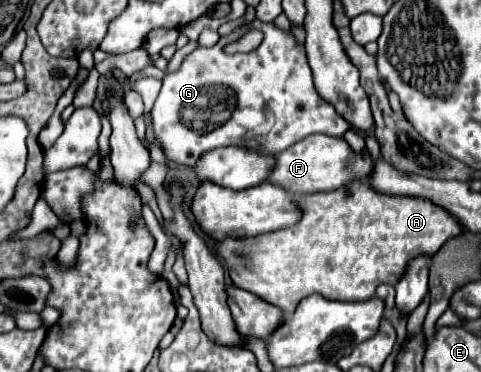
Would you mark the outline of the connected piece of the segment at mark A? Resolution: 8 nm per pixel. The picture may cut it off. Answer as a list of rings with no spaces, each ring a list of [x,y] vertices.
[[[353,180],[331,192],[297,196],[295,204],[303,214],[295,226],[253,238],[227,238],[217,246],[217,256],[223,260],[237,288],[253,292],[287,314],[291,314],[297,304],[311,294],[321,294],[327,300],[343,302],[369,300],[379,284],[397,284],[411,258],[417,254],[431,256],[449,238],[453,238],[453,234],[461,232],[461,224],[449,212],[433,206],[433,202],[423,198],[377,194],[363,180]]]

